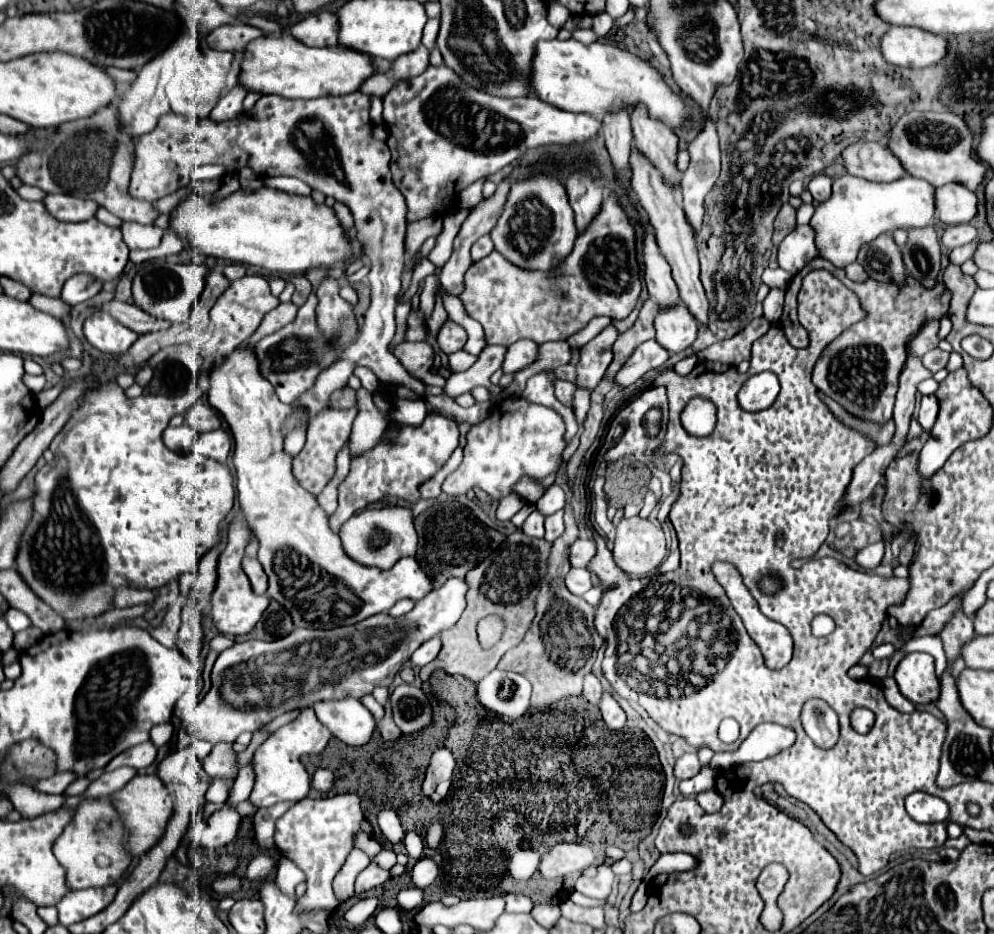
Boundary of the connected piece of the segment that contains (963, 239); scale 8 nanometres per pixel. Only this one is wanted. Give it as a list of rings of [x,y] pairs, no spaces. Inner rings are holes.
[[[957,224],[957,226],[947,226],[941,242],[947,248],[957,248],[973,242],[977,238],[977,230],[971,224]]]

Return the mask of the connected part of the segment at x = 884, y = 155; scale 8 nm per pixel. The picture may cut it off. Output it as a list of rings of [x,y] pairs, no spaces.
[[[857,142],[841,152],[847,174],[871,182],[891,182],[907,176],[891,150],[881,142]]]

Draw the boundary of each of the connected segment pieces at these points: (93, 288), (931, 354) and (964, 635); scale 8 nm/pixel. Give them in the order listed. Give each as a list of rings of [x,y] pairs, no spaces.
[[[75,274],[65,282],[61,300],[73,306],[73,304],[85,302],[85,300],[97,296],[101,292],[101,288],[103,288],[103,282],[95,280],[91,274]]]
[[[937,347],[925,353],[925,356],[923,356],[923,364],[925,364],[925,368],[927,368],[927,370],[937,372],[937,370],[941,370],[941,368],[945,368],[945,366],[947,366],[949,355],[950,354],[948,352]]]
[[[961,606],[953,612],[951,620],[943,626],[943,630],[939,632],[939,638],[943,642],[943,650],[947,654],[949,660],[959,658],[959,648],[971,640],[975,636],[973,630],[973,620],[961,610]]]

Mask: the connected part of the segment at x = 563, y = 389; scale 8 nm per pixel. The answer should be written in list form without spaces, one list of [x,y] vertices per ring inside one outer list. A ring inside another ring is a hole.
[[[557,378],[557,380],[553,382],[553,386],[555,386],[555,396],[557,396],[557,400],[571,406],[571,396],[573,396],[573,390],[575,390],[573,384],[569,384],[569,382]]]

